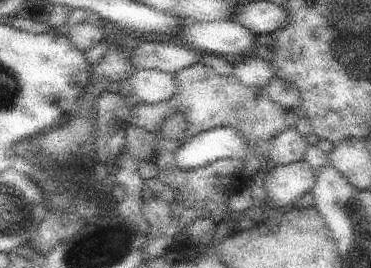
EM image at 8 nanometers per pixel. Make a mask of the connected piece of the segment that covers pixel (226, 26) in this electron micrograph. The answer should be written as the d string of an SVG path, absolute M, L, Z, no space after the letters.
M184 19L181 32L175 37L184 46L206 55L226 57L226 55L248 55L254 51L258 37L246 27L232 20L189 21Z

